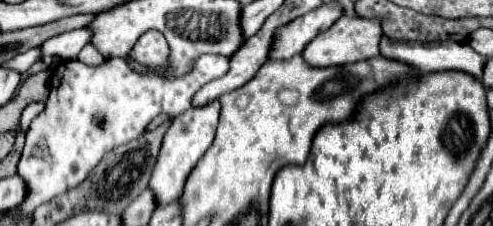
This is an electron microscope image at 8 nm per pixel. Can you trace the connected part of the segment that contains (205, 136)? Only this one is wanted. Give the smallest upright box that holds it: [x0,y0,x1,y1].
[149,101,221,205]

